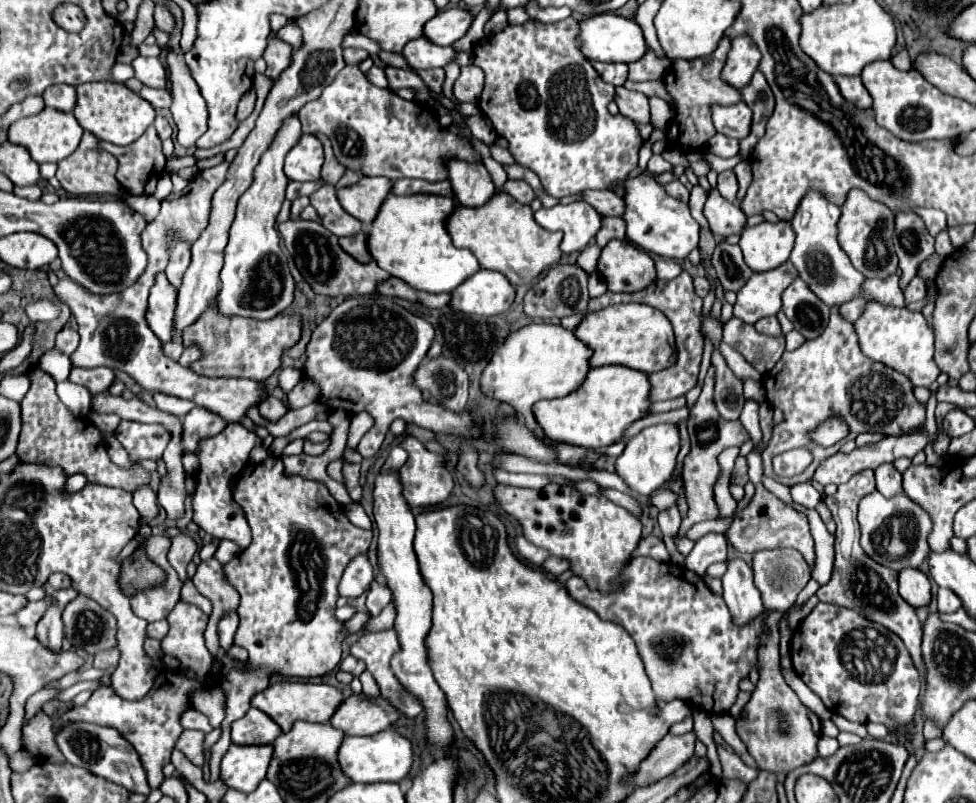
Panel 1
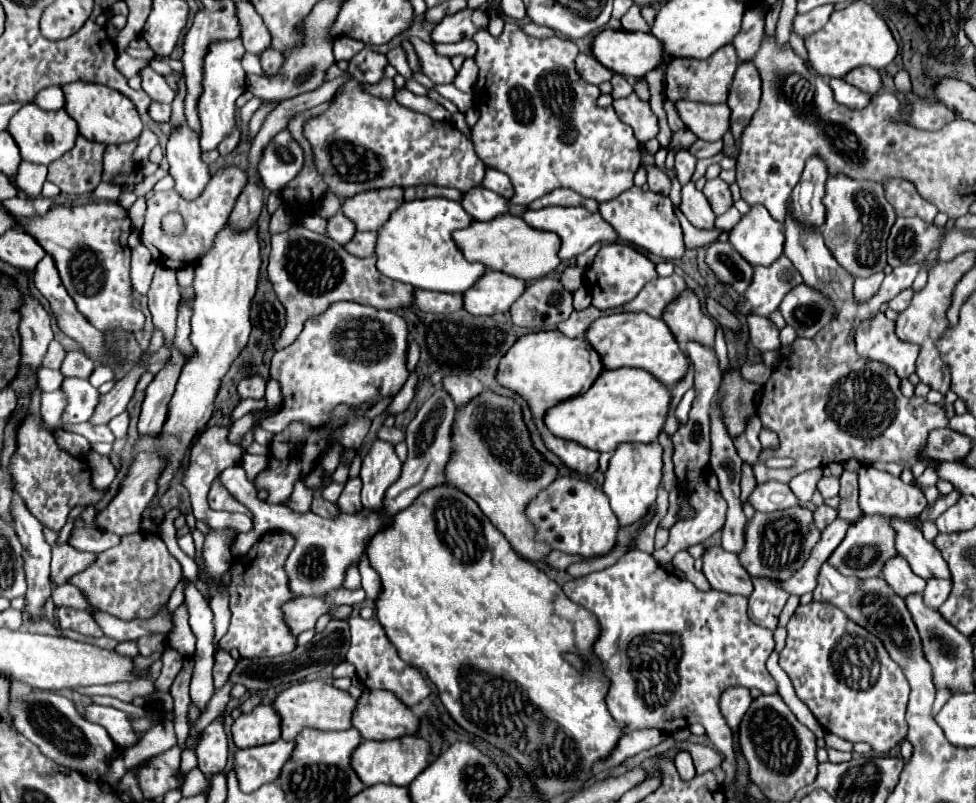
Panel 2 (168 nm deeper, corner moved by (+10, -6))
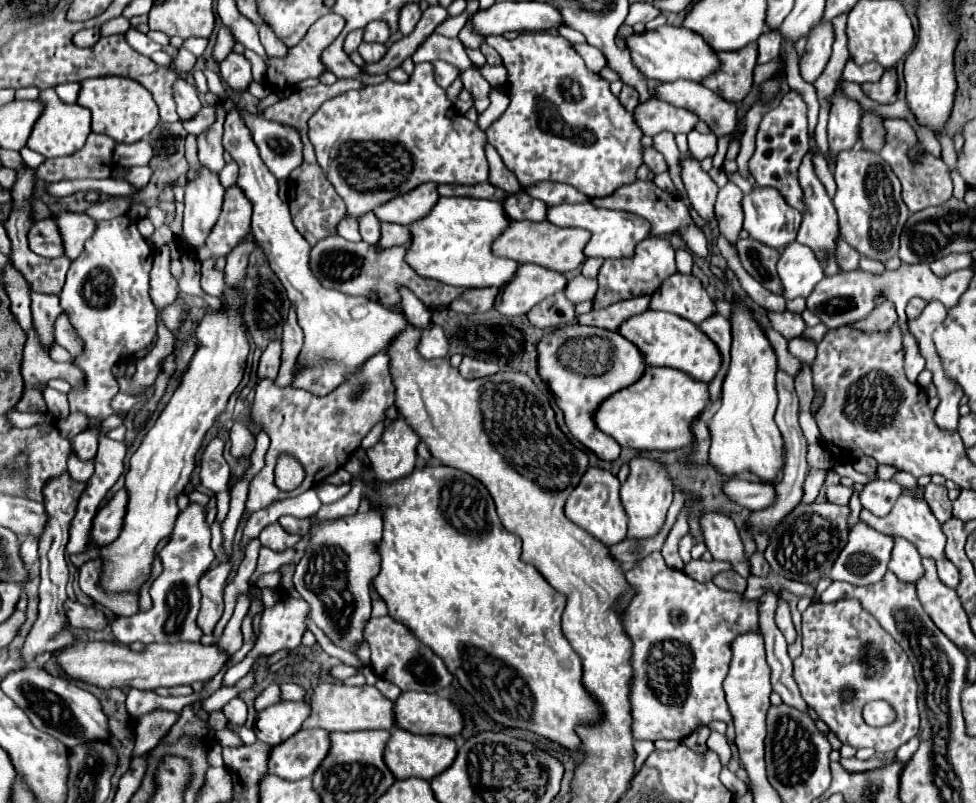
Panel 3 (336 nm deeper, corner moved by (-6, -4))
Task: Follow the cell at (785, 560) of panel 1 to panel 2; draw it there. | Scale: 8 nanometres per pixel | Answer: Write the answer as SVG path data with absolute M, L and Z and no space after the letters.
M752 578L752 580L754 580L754 592L750 596L748 614L758 626L776 630L778 616L788 600L788 594L776 588L770 578Z

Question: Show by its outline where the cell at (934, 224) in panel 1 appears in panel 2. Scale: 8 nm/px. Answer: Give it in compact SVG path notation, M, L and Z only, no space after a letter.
M888 178L884 182L884 190L888 202L892 202L898 216L920 216L922 220L932 222L934 216L938 214L938 208L926 198L922 198L916 186L908 180Z

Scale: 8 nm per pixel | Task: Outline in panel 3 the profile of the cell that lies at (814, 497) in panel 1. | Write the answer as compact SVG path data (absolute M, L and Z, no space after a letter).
M730 478L724 486L724 492L740 506L750 510L766 510L776 502L776 484L772 482L746 482L738 478Z

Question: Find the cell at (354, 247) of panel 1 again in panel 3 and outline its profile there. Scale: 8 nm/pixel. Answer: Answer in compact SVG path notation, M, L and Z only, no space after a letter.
M388 222L382 224L382 236L380 236L380 242L378 242L380 248L402 246L402 244L408 244L408 242L410 242L410 232L408 232L406 226L388 224Z

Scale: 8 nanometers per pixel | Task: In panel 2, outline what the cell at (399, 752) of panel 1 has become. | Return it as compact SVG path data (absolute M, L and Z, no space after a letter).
M402 736L396 740L364 740L356 752L352 752L352 768L356 768L356 774L360 780L364 780L366 786L374 784L396 784L396 786L408 786L428 764L430 764L430 744L420 736Z

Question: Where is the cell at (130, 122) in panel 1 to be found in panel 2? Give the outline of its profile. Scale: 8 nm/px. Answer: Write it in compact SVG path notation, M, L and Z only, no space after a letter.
M70 82L62 86L66 104L64 110L78 122L78 130L86 140L102 142L102 144L122 144L132 142L142 132L142 120L138 116L138 110L118 90L112 90L104 84L92 84L92 82Z

